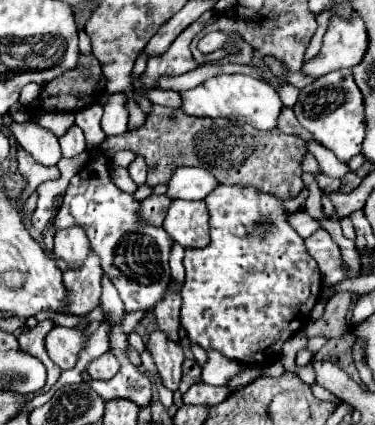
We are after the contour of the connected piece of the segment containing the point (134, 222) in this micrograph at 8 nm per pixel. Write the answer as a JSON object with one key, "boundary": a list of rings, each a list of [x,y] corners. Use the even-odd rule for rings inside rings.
{"boundary":[[[93,104],[83,110],[83,134],[87,146],[93,152],[93,160],[71,178],[65,204],[61,206],[55,228],[67,226],[81,226],[93,246],[93,250],[101,258],[101,268],[107,270],[111,282],[119,290],[119,296],[125,304],[127,312],[145,310],[155,306],[163,300],[165,290],[171,282],[169,274],[169,254],[173,240],[171,236],[159,226],[149,226],[139,218],[141,202],[127,192],[121,192],[109,176],[109,160],[101,152],[101,142],[105,140],[105,132],[101,130],[101,104]]]}

